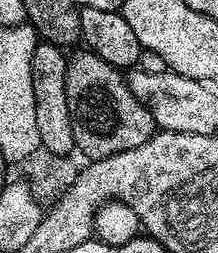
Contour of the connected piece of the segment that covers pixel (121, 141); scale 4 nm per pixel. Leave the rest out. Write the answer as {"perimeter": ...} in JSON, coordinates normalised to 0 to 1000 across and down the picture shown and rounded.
{"perimeter":[[[367,190],[349,206],[317,225],[303,285],[303,411],[321,427],[349,593],[385,605],[390,628],[436,632],[670,569],[725,526],[725,502],[633,379],[596,364],[583,304],[413,194]]]}

